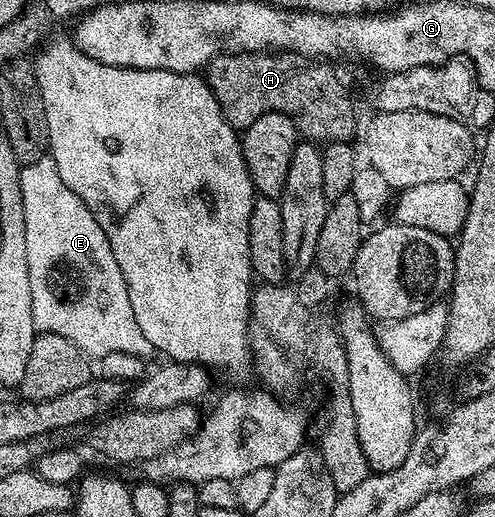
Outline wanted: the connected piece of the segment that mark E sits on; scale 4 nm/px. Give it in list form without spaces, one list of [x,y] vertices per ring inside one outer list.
[[[50,154],[22,164],[19,176],[21,201],[25,205],[25,253],[29,257],[29,275],[45,275],[49,269],[53,275],[59,269],[59,263],[63,265],[63,273],[59,275],[61,289],[65,291],[61,297],[63,305],[49,307],[49,329],[53,327],[53,334],[73,333],[71,329],[85,325],[91,337],[79,341],[76,347],[88,357],[129,353],[138,359],[150,360],[150,355],[156,354],[155,347],[145,333],[141,333],[133,317],[133,305],[129,305],[129,289],[121,265],[117,265],[109,237],[105,237],[105,229],[97,225],[95,214],[69,185],[65,185],[65,181],[61,181],[61,173],[57,173],[57,165]]]

